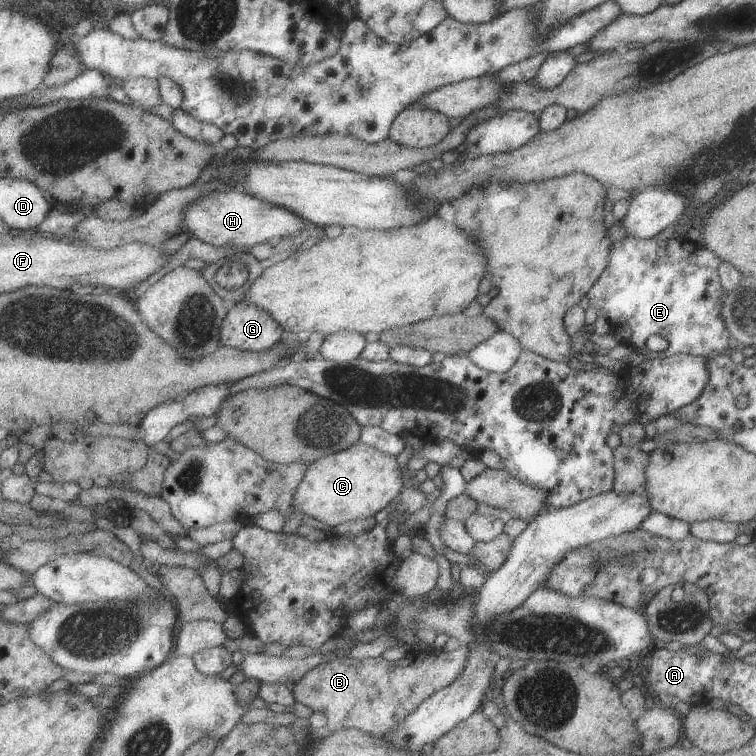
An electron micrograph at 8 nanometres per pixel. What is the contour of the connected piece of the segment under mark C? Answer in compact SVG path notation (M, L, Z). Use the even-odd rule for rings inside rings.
M363 442L347 450L321 457L309 465L305 480L297 488L294 506L330 527L375 516L401 490L403 482L395 456L389 456Z

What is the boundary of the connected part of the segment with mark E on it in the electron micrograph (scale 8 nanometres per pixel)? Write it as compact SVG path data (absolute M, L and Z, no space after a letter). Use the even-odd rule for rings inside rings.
M624 237L618 241L611 242L611 246L609 246L609 256L607 256L607 266L605 266L599 278L597 278L587 292L589 298L588 304L597 310L597 316L603 316L603 318L605 318L609 324L610 333L614 334L620 343L628 345L634 349L635 352L646 356L648 359L669 358L669 356L679 353L697 355L704 359L721 356L722 354L727 355L729 352L727 340L729 340L730 336L721 318L722 298L719 300L721 288L719 288L719 278L717 278L717 264L719 264L719 260L717 260L717 256L715 256L713 252L709 252L709 250L705 250L705 248L699 248L699 246L695 246L693 242L687 239L678 237L676 239L665 240L656 240L655 238L635 240L635 238ZM651 334L657 334L666 340L668 344L667 348L656 352L647 350L645 348L645 340L647 340Z

